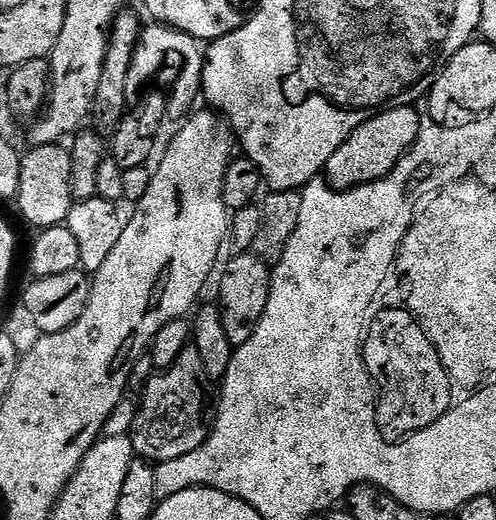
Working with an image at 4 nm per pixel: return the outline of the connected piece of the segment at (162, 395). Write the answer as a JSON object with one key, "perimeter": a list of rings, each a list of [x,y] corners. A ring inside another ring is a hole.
{"perimeter":[[[189,344],[174,360],[174,364],[169,370],[156,372],[147,382],[147,386],[142,391],[140,411],[136,414],[136,423],[130,429],[133,451],[141,459],[152,464],[159,464],[166,460],[178,460],[178,456],[186,456],[186,452],[194,452],[208,439],[208,433],[212,430],[214,421],[214,398],[208,395],[210,383],[203,371],[202,359],[198,354],[198,348]]]}

